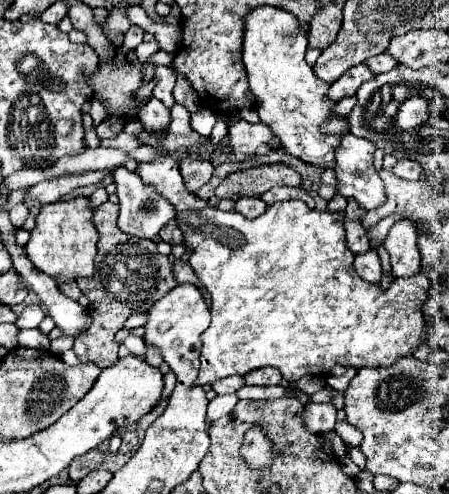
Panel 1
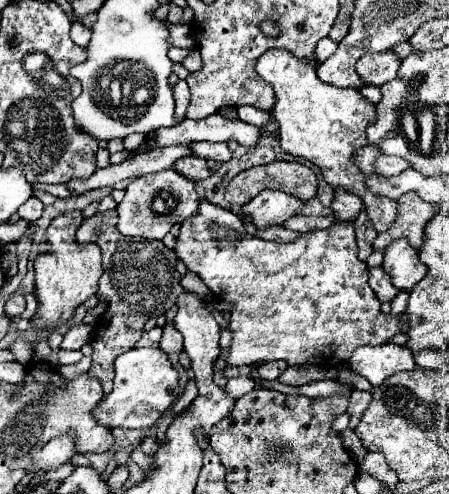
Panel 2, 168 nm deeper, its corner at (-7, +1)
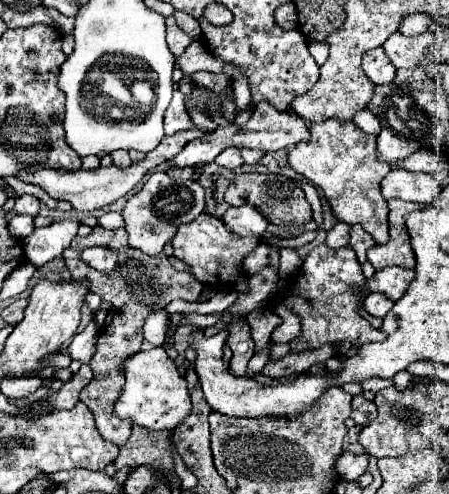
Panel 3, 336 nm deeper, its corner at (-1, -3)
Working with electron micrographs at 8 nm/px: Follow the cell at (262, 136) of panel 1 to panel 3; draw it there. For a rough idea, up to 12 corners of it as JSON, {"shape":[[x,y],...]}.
{"shape":[[208,132],[164,136],[132,166],[20,172],[52,198],[90,212],[126,196],[144,174]]}

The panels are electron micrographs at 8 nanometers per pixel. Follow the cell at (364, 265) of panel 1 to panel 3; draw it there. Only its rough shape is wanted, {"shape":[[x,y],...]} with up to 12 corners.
{"shape":[[370,292],[364,308],[370,316],[384,316],[394,302],[380,292]]}

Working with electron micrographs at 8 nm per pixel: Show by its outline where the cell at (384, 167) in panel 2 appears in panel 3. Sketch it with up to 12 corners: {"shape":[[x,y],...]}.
{"shape":[[352,120],[310,124],[288,152],[334,216],[386,244],[390,208],[376,136]]}

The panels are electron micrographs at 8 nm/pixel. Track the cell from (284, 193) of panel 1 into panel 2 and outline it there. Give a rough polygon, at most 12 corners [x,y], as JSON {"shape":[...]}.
{"shape":[[264,190],[240,214],[256,228],[284,224],[304,202]]}

